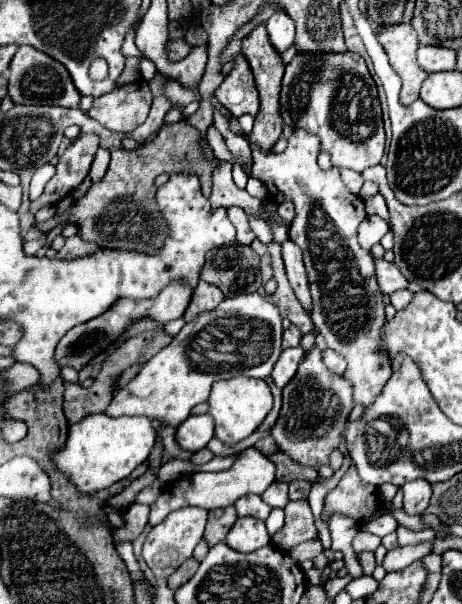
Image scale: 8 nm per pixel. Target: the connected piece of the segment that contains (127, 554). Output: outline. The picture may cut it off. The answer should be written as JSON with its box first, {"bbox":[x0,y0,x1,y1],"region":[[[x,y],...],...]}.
{"bbox":[117,540,143,580],"region":[[[125,540],[125,542],[117,542],[117,552],[119,552],[119,556],[125,560],[125,564],[127,564],[129,572],[131,572],[131,578],[133,578],[133,580],[141,578],[143,574],[141,574],[141,568],[139,568],[135,556],[133,556],[133,544],[131,544],[129,540]]]}

